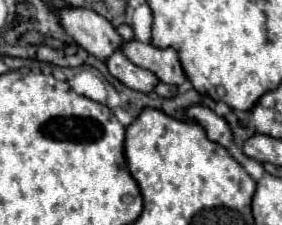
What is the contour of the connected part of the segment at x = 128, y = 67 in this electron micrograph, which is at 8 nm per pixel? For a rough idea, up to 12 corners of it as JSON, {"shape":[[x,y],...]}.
{"shape":[[120,50],[106,60],[116,80],[140,92],[154,90],[158,78],[132,64]]}

